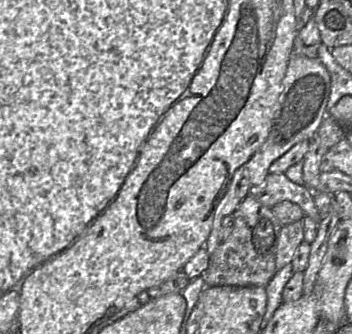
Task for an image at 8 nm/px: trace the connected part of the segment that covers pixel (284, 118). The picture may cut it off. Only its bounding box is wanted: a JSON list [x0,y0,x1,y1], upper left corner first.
[205,54,331,254]

